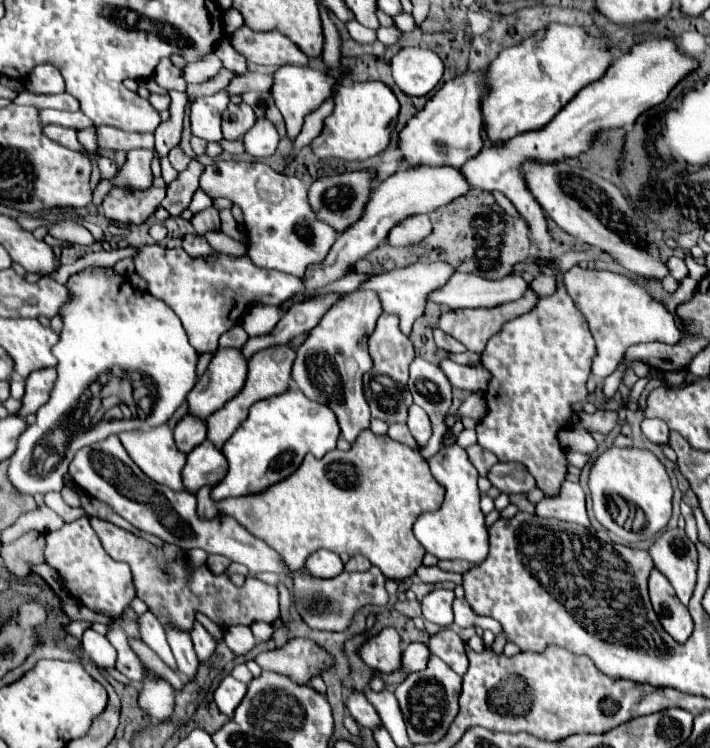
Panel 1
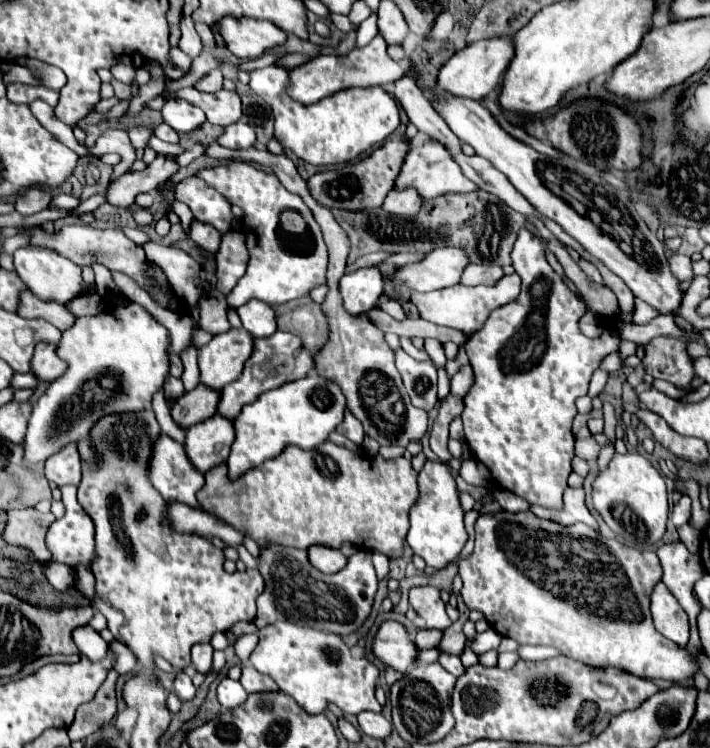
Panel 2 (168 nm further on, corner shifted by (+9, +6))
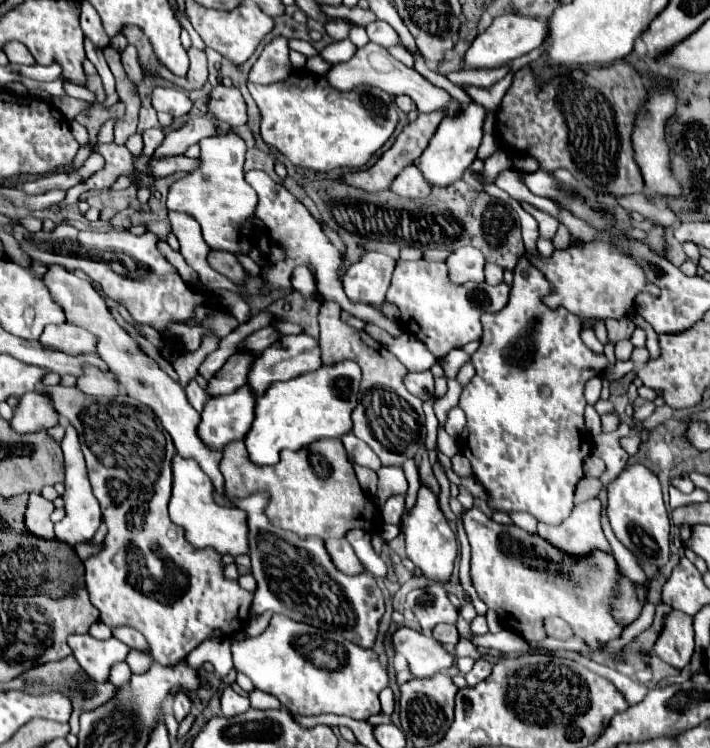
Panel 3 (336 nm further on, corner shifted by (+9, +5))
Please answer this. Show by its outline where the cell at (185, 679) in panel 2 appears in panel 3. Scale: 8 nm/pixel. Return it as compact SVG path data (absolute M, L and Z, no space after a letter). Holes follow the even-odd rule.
M177 692L173 700L173 716L177 718L177 722L181 722L189 714L189 708L191 708L189 698L183 692Z

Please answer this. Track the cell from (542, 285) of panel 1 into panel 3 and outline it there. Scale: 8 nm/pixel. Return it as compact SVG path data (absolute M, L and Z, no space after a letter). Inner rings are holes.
M399 260L399 268L393 272L393 280L385 298L385 302L399 308L399 328L421 340L435 358L443 358L451 350L479 340L483 332L479 326L479 316L483 312L499 312L507 300L509 286L505 282L497 286L491 286L487 282L455 284L449 280L445 262L427 260Z

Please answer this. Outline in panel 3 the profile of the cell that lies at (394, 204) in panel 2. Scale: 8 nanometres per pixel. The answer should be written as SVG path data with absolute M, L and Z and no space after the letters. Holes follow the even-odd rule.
M415 164L403 168L391 184L391 190L405 198L425 198L429 196L431 188L433 186L423 178L423 174L419 174L419 168Z

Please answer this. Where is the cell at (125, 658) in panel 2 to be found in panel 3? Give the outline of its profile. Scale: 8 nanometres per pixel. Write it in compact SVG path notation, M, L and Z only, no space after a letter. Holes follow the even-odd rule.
M121 662L121 664L111 666L111 674L109 674L107 682L115 684L115 686L123 686L129 678L131 678L131 670L129 670L129 666L125 662Z

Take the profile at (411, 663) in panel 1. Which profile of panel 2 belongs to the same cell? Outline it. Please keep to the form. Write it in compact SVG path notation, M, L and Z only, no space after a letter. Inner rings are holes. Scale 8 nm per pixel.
M421 629L417 633L415 645L417 645L419 651L425 651L425 649L439 647L439 641L441 641L441 631L439 629Z

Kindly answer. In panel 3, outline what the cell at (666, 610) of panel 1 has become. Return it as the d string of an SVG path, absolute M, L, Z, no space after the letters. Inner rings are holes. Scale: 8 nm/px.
M673 610L665 618L665 628L655 644L655 654L677 670L683 670L693 656L693 618Z

